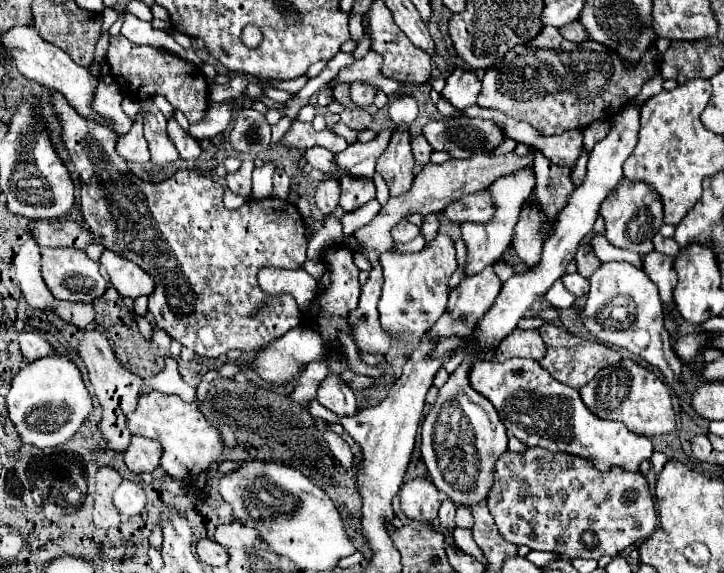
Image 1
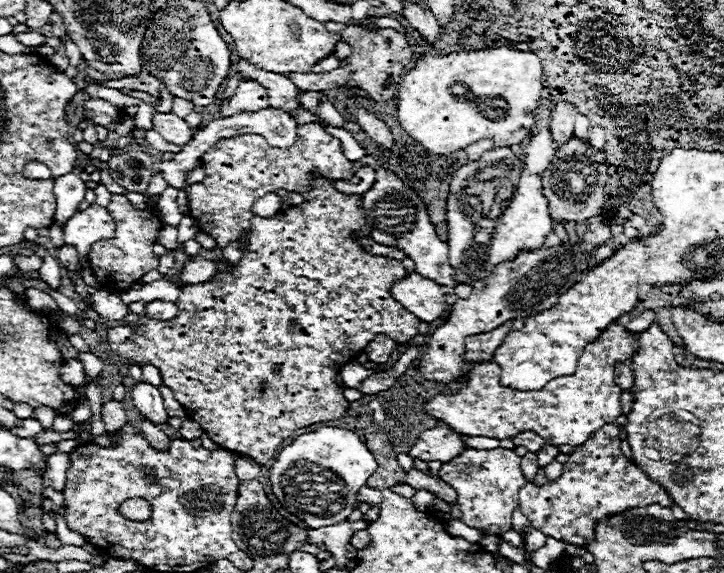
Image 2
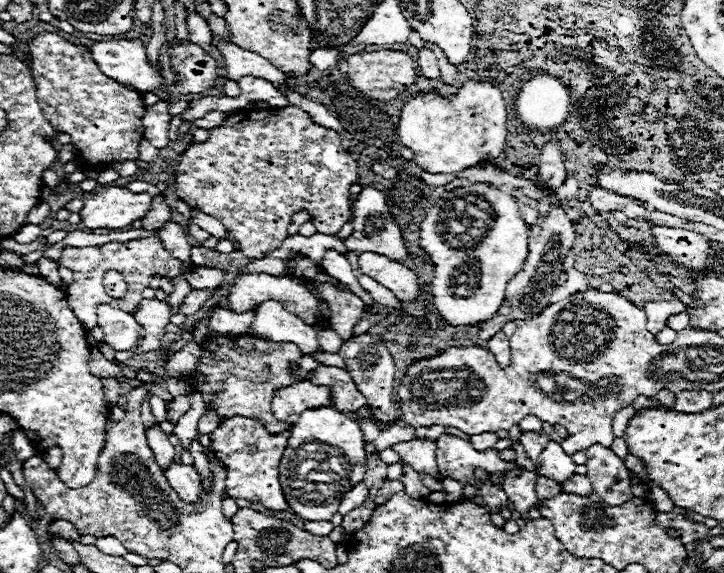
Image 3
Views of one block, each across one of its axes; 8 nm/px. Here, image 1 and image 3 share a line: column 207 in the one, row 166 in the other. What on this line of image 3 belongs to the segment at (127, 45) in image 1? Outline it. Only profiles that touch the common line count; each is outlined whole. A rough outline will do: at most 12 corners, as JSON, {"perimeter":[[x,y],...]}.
{"perimeter":[[58,32],[26,44],[36,96],[76,160],[136,160],[144,100]]}

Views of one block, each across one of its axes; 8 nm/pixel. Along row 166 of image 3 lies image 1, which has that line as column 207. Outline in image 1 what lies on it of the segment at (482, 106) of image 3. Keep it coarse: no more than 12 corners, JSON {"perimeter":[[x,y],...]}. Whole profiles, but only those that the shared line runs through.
{"perimeter":[[148,392],[130,434],[162,444],[188,488],[222,460],[218,430],[180,396]]}

